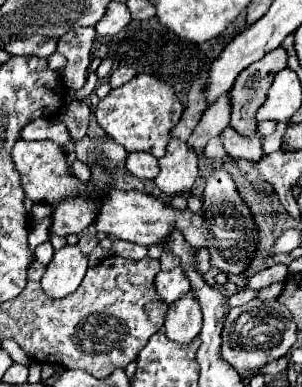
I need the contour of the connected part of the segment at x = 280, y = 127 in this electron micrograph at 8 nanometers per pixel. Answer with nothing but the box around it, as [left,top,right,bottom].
[263,122,286,154]

